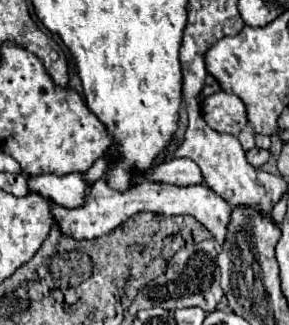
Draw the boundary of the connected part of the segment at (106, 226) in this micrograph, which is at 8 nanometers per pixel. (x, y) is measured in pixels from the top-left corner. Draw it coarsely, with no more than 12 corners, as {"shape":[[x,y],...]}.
{"shape":[[104,179],[86,205],[48,201],[62,235],[96,239],[138,211],[192,215],[224,243],[232,207],[206,185]]}

